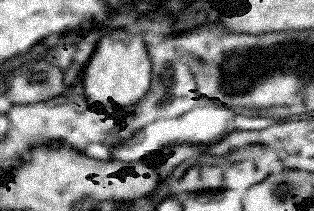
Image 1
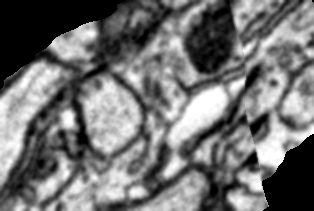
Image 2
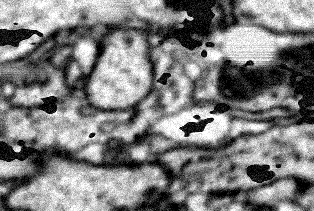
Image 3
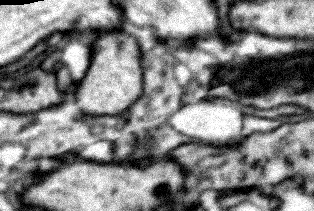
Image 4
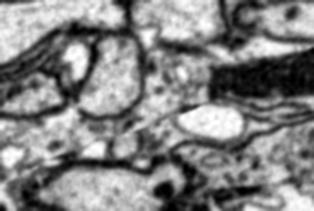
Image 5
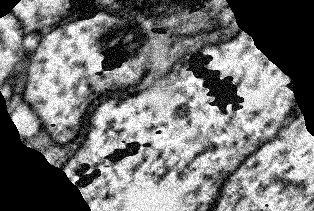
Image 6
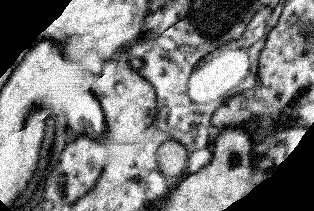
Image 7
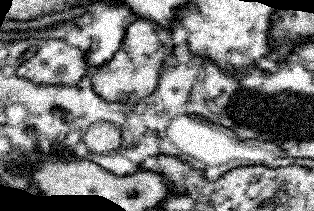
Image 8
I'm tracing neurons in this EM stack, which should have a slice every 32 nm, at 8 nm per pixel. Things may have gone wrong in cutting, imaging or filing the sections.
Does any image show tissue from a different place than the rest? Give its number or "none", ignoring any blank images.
6

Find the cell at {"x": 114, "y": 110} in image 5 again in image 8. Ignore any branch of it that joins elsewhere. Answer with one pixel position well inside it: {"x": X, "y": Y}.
{"x": 131, "y": 76}

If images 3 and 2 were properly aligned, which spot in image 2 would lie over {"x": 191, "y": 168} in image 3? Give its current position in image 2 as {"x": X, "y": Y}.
{"x": 224, "y": 149}

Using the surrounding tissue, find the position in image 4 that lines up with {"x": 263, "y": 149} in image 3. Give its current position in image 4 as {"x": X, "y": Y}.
{"x": 273, "y": 145}

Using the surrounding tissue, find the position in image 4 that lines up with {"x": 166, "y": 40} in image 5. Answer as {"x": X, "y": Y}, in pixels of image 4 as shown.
{"x": 166, "y": 38}

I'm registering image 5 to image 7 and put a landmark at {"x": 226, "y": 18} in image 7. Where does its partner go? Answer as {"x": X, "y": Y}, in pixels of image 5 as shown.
{"x": 262, "y": 86}

